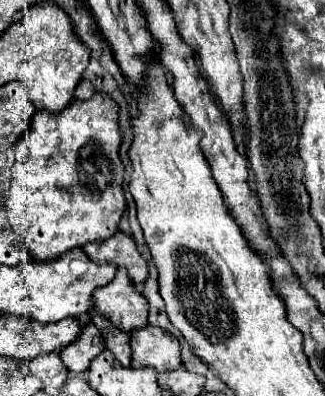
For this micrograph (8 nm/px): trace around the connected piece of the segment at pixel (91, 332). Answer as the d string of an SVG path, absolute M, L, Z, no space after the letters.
M87 323L81 331L81 335L69 343L67 347L61 349L61 359L67 365L69 371L79 373L79 371L87 371L89 363L105 349L103 337L99 333L99 329L93 323Z

